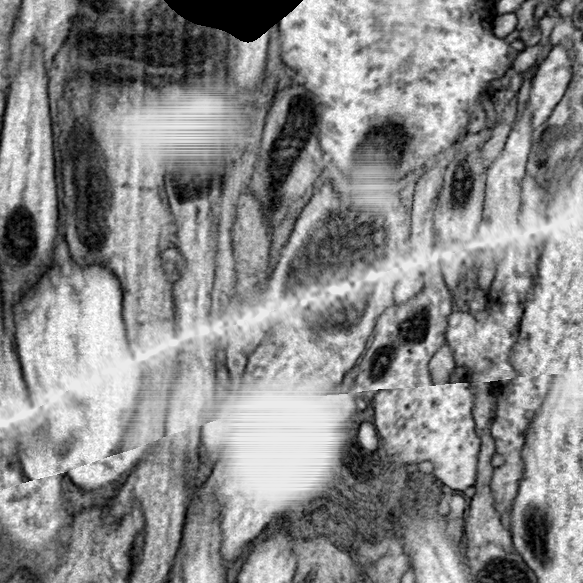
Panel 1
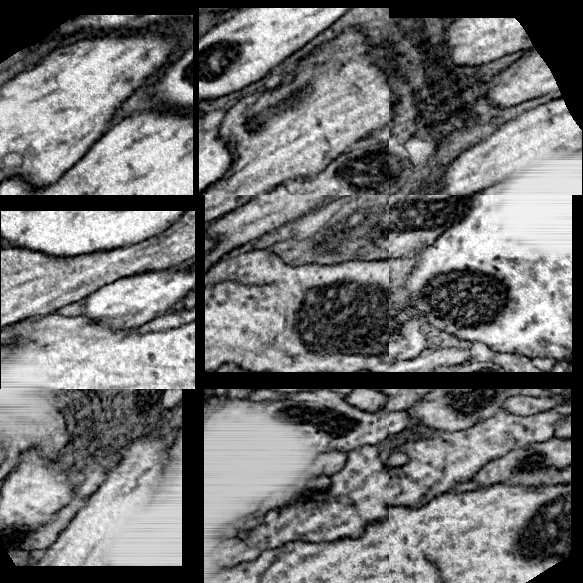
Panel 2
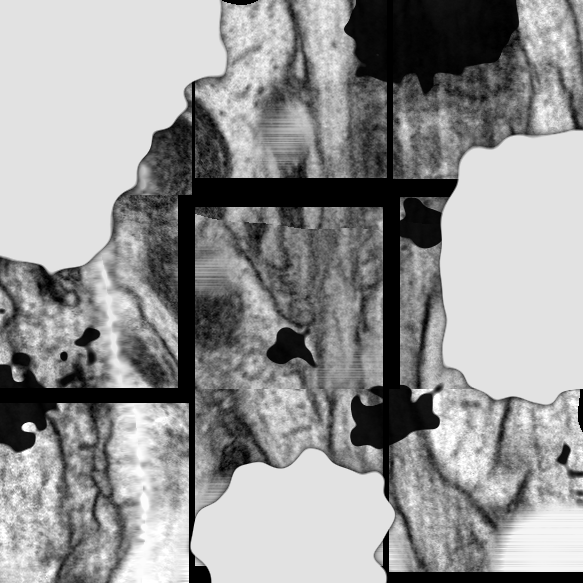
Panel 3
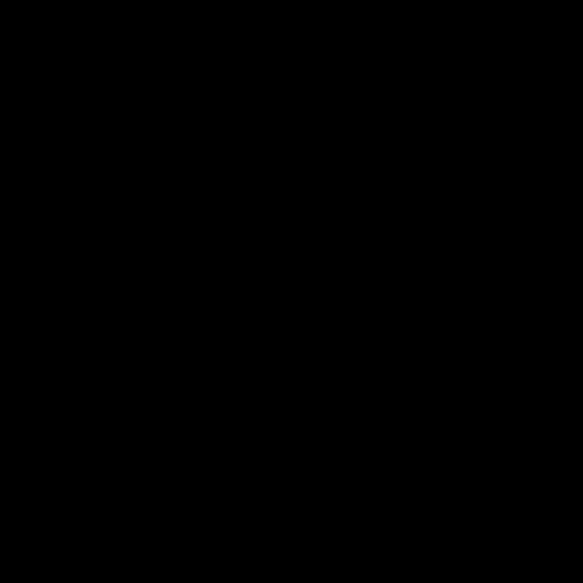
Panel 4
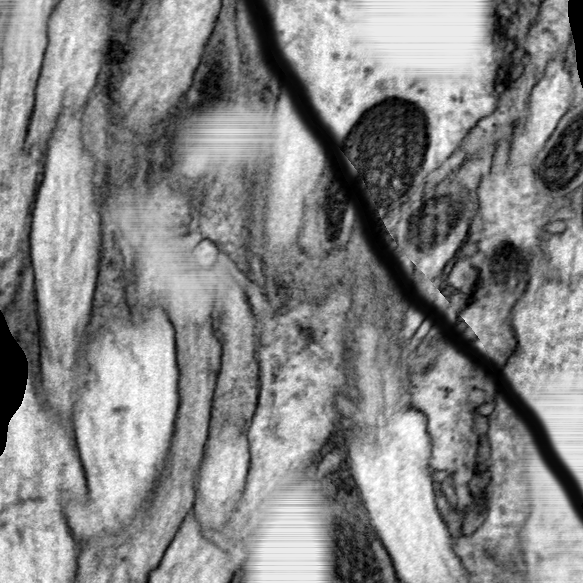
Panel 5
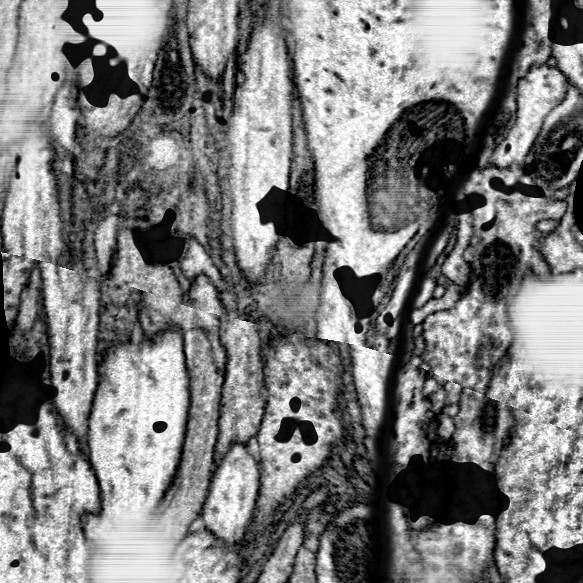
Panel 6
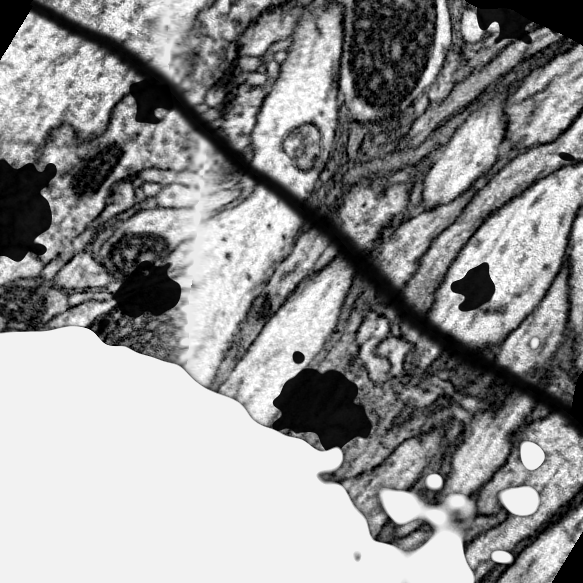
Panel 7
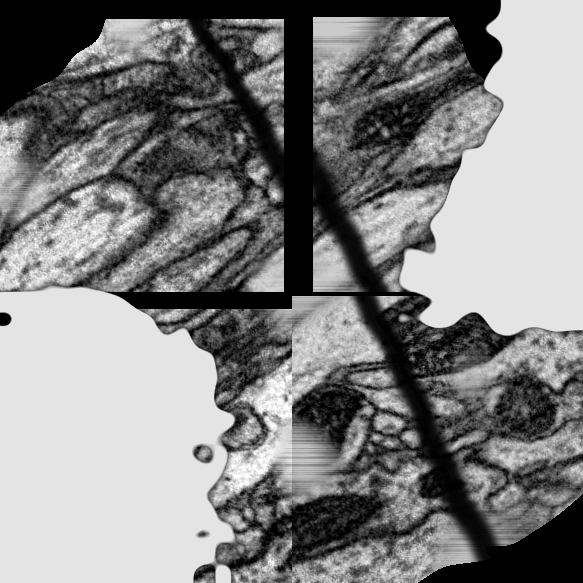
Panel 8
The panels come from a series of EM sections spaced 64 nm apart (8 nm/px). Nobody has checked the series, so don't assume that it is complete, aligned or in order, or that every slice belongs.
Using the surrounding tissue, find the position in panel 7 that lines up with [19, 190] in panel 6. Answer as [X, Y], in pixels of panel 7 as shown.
[477, 479]

